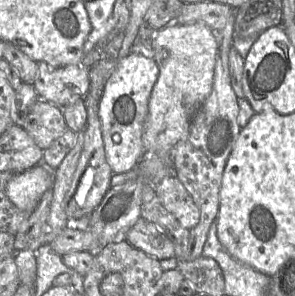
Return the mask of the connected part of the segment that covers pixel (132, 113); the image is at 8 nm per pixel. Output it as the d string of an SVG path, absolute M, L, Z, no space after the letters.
M131 52L118 63L105 83L99 103L99 118L105 157L114 174L130 171L142 159L143 125L158 76L159 67L153 58Z

